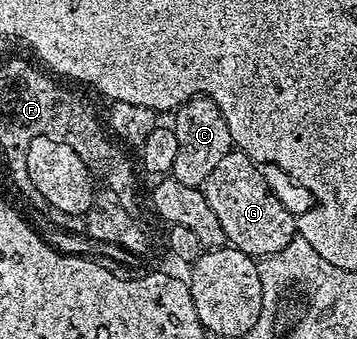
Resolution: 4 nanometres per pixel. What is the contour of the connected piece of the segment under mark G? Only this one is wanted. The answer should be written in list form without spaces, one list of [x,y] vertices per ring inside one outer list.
[[[234,148],[227,156],[223,156],[223,160],[219,160],[203,187],[207,204],[211,204],[219,224],[223,224],[226,243],[239,252],[251,255],[255,260],[287,248],[287,244],[291,244],[297,234],[295,214],[277,199],[276,192],[269,187],[261,170],[258,163]]]

